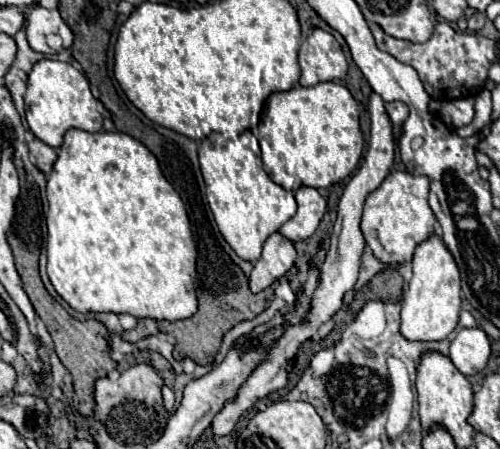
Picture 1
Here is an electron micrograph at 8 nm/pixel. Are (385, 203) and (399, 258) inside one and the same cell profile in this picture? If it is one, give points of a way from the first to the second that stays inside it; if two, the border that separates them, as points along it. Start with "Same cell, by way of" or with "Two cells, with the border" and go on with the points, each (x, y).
Same cell, by way of (394, 234)

